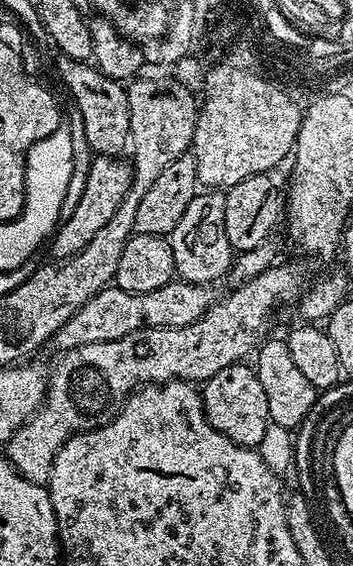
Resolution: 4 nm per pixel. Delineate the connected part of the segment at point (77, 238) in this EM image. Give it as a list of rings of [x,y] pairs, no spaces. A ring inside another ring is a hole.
[[[96,155],[93,160],[84,175],[84,188],[81,189],[72,212],[70,207],[66,218],[51,236],[50,244],[52,243],[52,251],[57,260],[69,259],[71,255],[86,249],[86,245],[90,245],[90,241],[98,237],[102,225],[106,225],[106,221],[114,217],[114,213],[124,203],[126,193],[132,188],[132,169],[127,162],[122,163],[122,160],[108,155]]]

